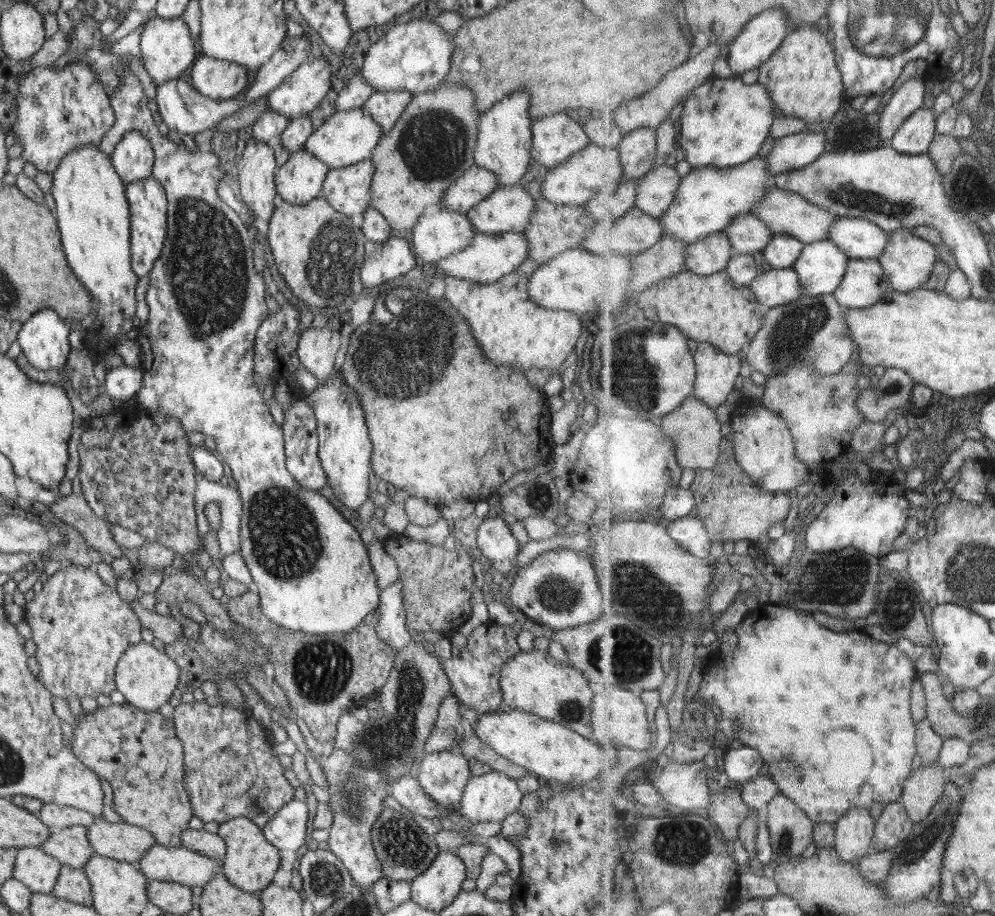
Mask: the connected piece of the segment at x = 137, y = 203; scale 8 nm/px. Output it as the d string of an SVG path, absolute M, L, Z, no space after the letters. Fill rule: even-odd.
M154 177L125 185L130 212L130 262L138 278L148 276L154 262L164 248L167 227L168 202L163 184Z

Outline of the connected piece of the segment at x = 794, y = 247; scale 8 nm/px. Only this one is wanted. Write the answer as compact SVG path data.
M776 233L774 241L766 247L765 256L776 269L795 268L808 243L788 233Z

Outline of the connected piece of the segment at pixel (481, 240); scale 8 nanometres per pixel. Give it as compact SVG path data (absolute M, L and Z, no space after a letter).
M523 232L482 234L476 233L470 244L456 253L452 253L435 263L436 275L445 275L470 280L478 284L490 284L508 273L516 272L518 266L528 258L528 240Z

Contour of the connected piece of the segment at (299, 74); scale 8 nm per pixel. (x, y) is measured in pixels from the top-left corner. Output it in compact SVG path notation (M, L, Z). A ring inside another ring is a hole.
M324 56L310 57L304 61L295 72L292 72L280 86L267 95L267 110L293 120L300 116L308 116L321 105L321 102L332 91L331 67Z

